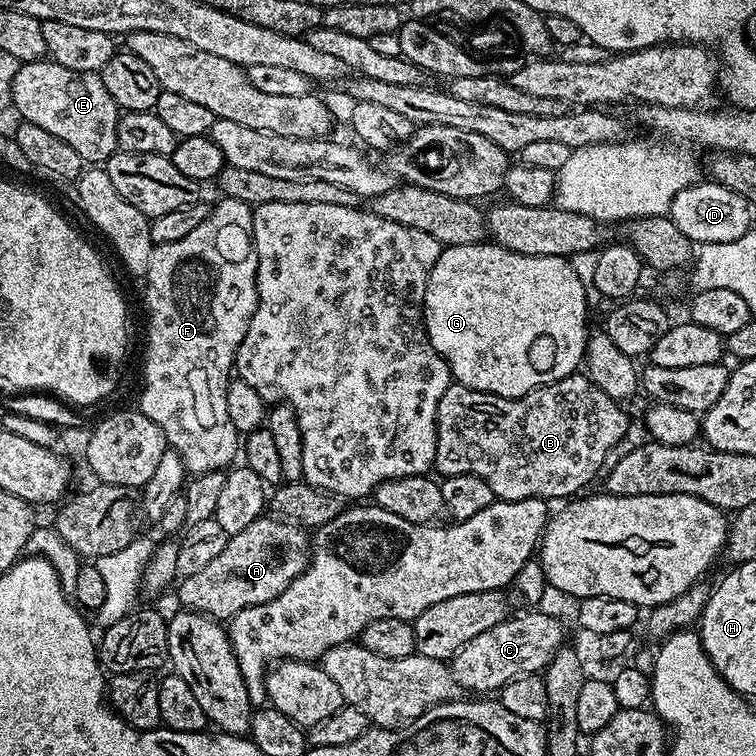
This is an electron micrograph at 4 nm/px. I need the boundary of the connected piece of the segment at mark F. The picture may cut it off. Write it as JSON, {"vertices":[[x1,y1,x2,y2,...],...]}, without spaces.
{"vertices":[[220,198,215,205,209,207,208,217,195,230,190,230,186,238,178,238,178,242,166,242,155,245,150,254,150,266,146,283,148,283,148,349,144,352,144,389,140,392,138,411,146,414,154,426,162,430,168,447,182,458,185,469,189,473,218,472,227,469,238,456,238,433,230,422,229,411,226,410,226,394,230,377,234,372,236,351,250,326,250,318,256,309,256,244,252,241,253,206,246,202]]}

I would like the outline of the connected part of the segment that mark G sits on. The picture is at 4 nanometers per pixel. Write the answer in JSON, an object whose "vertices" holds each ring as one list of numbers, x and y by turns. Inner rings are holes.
{"vertices":[[493,242,454,246,453,248,445,247,441,251,440,257,434,262,426,282,424,328,428,331,428,340,434,346,434,350,448,364,451,379,455,383,466,386,473,392,489,392,495,396,513,400,519,396,525,396,527,392,533,392,535,388,540,388,544,384,552,384,555,380,573,375,581,367,584,359,584,347,590,335,590,327,588,328,588,292,589,289,578,278,575,263,562,256,540,257,515,253,514,250,504,249]]}

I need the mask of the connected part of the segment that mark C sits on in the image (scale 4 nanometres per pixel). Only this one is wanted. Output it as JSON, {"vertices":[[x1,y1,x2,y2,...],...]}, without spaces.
{"vertices":[[528,610,525,616,509,615,498,626,490,626,478,638,470,638,466,646,457,650,450,661,454,678,461,689,472,694,492,694,502,689,511,680,520,676,543,673,554,654,565,643,564,628,552,616,540,610]]}

